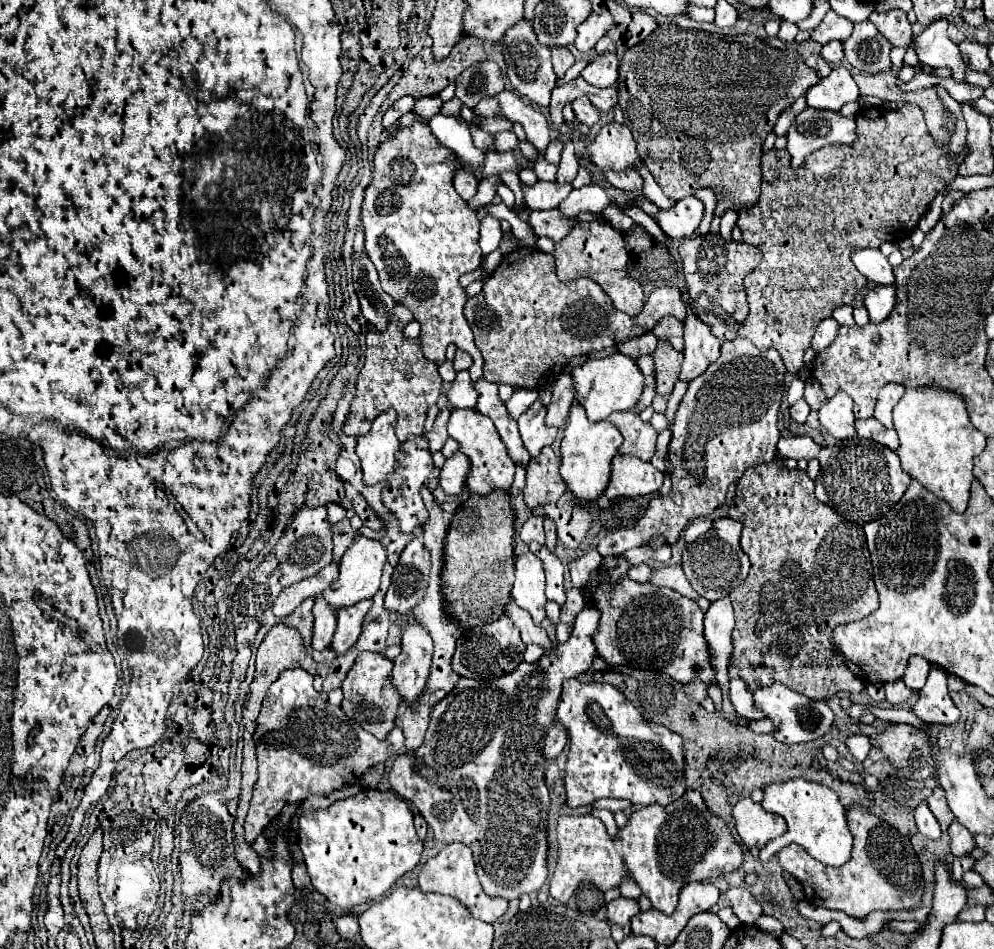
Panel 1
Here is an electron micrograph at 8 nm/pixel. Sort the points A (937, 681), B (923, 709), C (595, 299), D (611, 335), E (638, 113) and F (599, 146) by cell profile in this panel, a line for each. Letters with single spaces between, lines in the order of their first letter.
A B
C D
E
F

